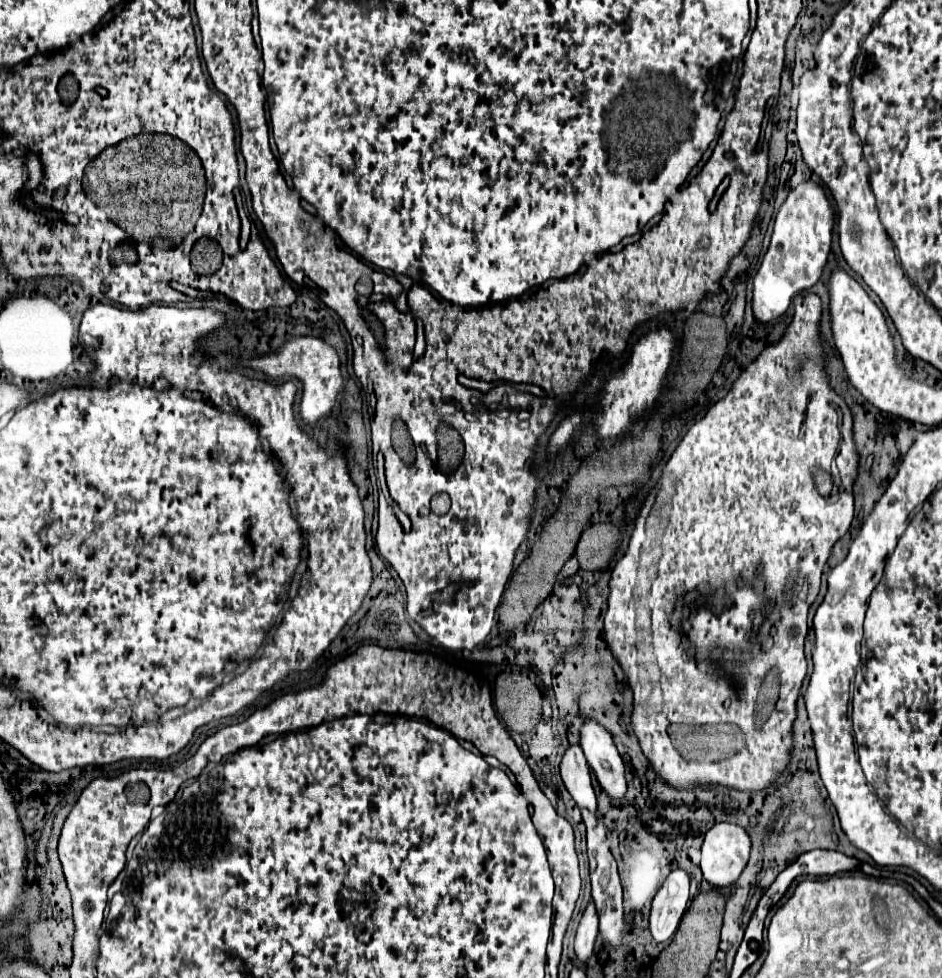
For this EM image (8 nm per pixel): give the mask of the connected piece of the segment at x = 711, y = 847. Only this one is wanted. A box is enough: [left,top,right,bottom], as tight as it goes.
[702,824,750,888]

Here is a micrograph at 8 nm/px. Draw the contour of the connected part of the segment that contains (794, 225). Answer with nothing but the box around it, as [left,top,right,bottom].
[752,182,834,324]

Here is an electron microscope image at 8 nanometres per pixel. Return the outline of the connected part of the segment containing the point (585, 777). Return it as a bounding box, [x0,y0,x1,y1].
[560,746,596,812]

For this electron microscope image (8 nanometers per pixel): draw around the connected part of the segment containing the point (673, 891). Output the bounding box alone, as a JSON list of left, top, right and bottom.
[650,870,690,942]

